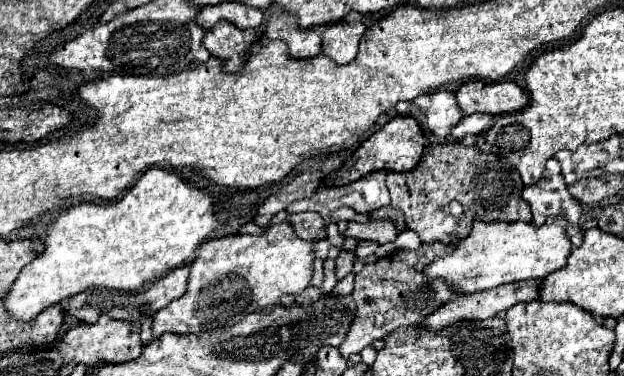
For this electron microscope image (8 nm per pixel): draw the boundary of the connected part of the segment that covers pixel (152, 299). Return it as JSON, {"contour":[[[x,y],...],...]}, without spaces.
{"contour":[[[188,265],[174,269],[172,273],[158,277],[148,289],[144,289],[140,293],[116,293],[114,289],[112,291],[110,289],[90,289],[90,291],[84,291],[84,293],[68,299],[64,303],[64,309],[68,309],[66,311],[68,315],[74,315],[74,317],[78,317],[78,321],[86,321],[86,323],[96,323],[100,315],[108,315],[112,319],[122,319],[122,321],[140,321],[144,317],[154,317],[156,311],[160,311],[170,301],[184,295],[186,285],[188,285],[188,273],[190,273]]]}

